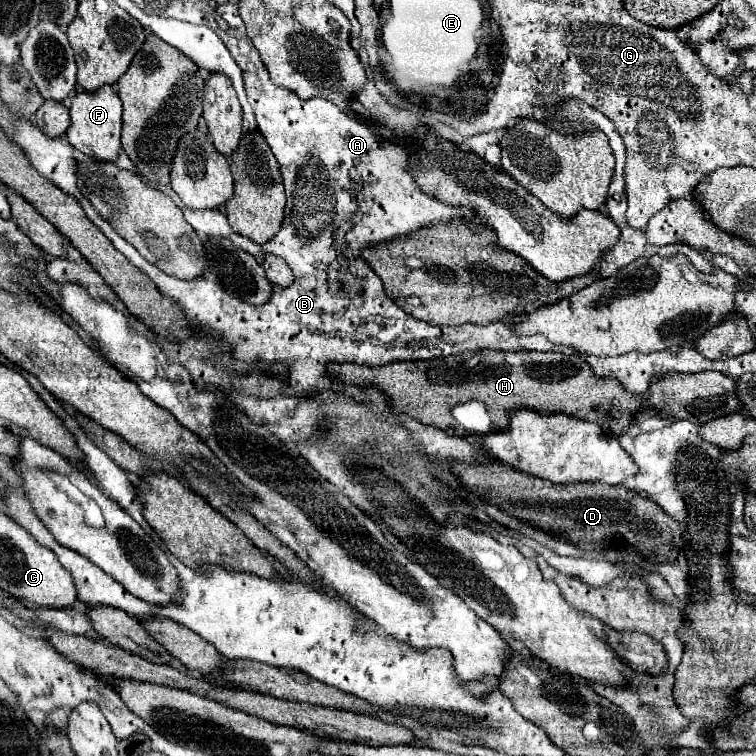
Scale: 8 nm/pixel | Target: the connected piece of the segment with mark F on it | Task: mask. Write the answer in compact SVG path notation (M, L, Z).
M102 86L100 92L74 92L70 98L72 124L66 132L70 144L82 154L96 160L114 160L120 152L120 130L122 130L122 102L112 86Z

